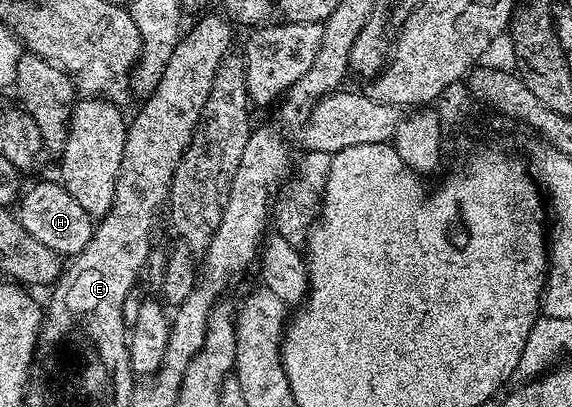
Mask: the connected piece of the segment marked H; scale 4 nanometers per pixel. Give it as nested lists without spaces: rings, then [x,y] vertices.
[[[42,181],[32,186],[27,193],[25,190],[17,202],[16,216],[32,239],[44,243],[44,247],[52,247],[52,251],[69,259],[88,247],[88,239],[92,239],[96,221],[88,215],[88,211],[84,211],[84,207],[80,207],[80,203],[76,203],[76,199],[72,199],[65,185],[54,181]]]

